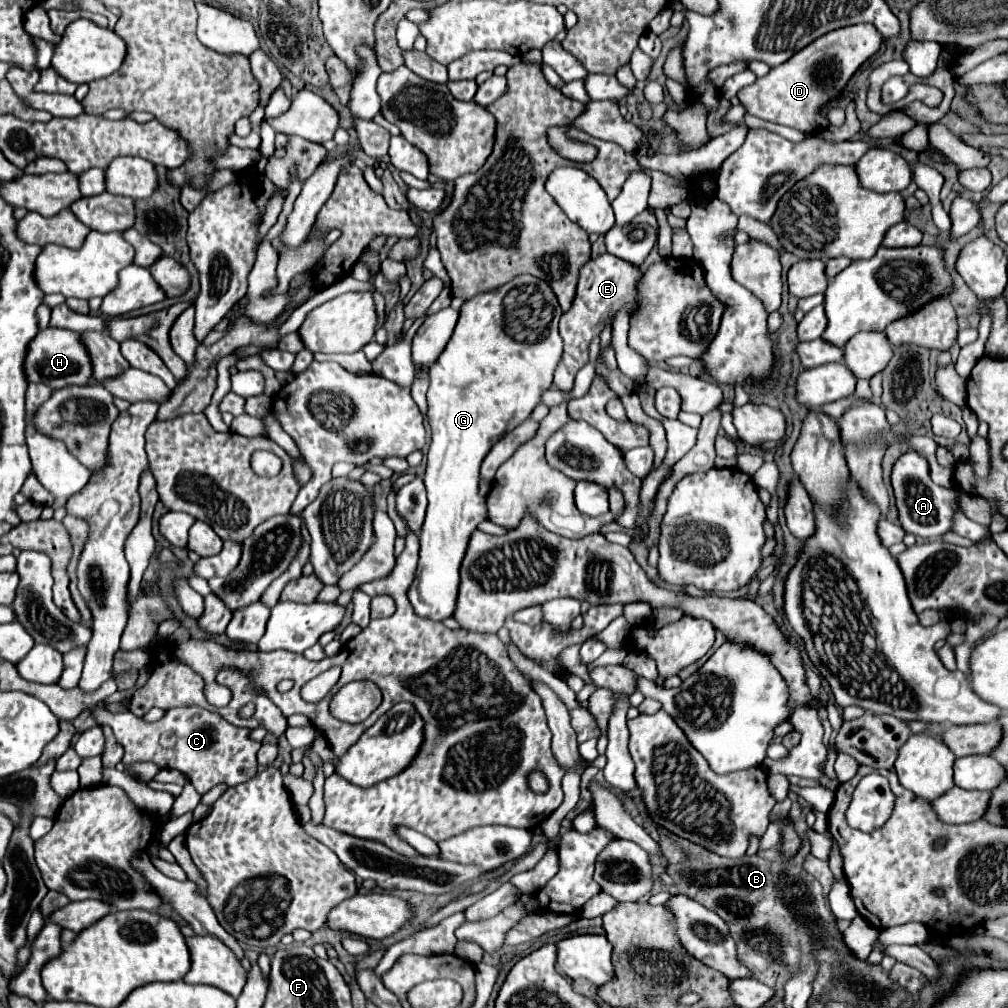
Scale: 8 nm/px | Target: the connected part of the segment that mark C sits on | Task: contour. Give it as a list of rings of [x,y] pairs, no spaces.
[[[96,703],[96,707],[92,709],[92,717],[98,725],[112,727],[116,741],[126,751],[122,759],[124,763],[152,761],[160,769],[176,769],[190,779],[200,795],[220,783],[226,783],[228,787],[246,783],[254,779],[258,771],[256,753],[262,743],[250,739],[250,729],[234,727],[218,713],[196,705],[170,709],[160,721],[146,723],[130,711],[110,713],[104,703]]]

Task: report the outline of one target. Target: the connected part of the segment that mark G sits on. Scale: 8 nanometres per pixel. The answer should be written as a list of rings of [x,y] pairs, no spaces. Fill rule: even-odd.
[[[518,275],[498,289],[478,293],[472,299],[464,301],[464,305],[460,307],[458,325],[446,349],[430,367],[428,421],[432,425],[432,443],[424,475],[424,485],[428,491],[428,511],[420,533],[420,561],[416,577],[408,589],[408,599],[418,617],[444,621],[446,617],[452,617],[456,609],[460,563],[466,555],[472,531],[478,527],[478,523],[486,521],[488,513],[486,499],[478,495],[480,463],[494,445],[494,439],[502,437],[508,431],[510,419],[512,429],[520,425],[538,405],[538,397],[542,397],[542,393],[550,389],[552,373],[560,363],[564,351],[562,337],[558,333],[560,315],[562,309],[558,305],[558,299],[546,281],[532,275]]]

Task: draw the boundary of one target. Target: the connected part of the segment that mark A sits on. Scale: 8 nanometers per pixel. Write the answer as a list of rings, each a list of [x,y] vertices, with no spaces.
[[[916,451],[904,453],[894,463],[890,479],[892,479],[894,497],[896,497],[898,519],[900,519],[900,525],[906,533],[920,535],[924,539],[938,539],[942,533],[950,531],[950,527],[952,527],[950,517],[954,513],[954,493],[946,487],[936,485],[930,479],[928,461],[920,453],[916,453]]]

